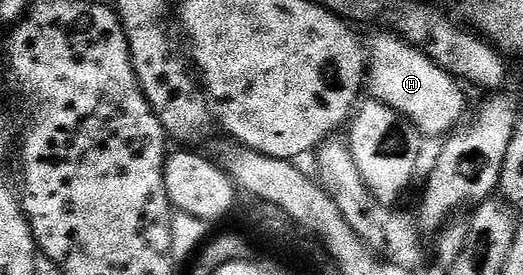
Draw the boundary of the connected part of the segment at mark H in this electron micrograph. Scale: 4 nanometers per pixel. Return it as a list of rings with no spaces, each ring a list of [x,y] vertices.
[[[396,33],[388,34],[377,35],[373,40],[368,40],[368,94],[374,100],[387,104],[409,118],[421,131],[422,136],[444,136],[452,132],[466,118],[462,84],[441,68],[420,46],[410,43]]]

